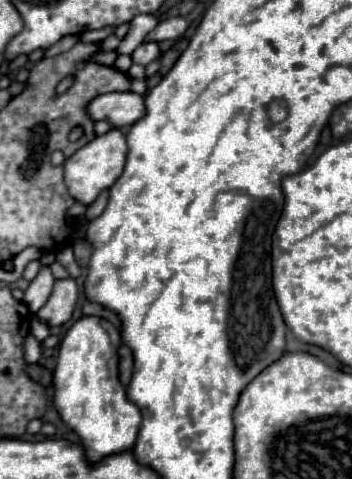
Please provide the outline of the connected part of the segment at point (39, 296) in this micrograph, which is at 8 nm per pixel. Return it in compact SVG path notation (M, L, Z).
M42 254L42 270L40 270L40 274L30 282L30 286L26 288L26 292L24 292L24 304L30 308L30 312L38 312L44 304L46 304L46 300L48 300L48 296L50 296L50 292L52 292L52 286L54 286L54 276L50 274L50 270L48 270L48 264L54 260L54 254Z

